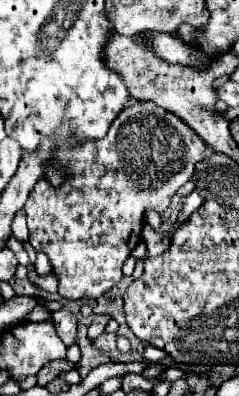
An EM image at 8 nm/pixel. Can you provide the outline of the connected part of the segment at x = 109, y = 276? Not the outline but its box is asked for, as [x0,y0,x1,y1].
[23,102,207,300]

